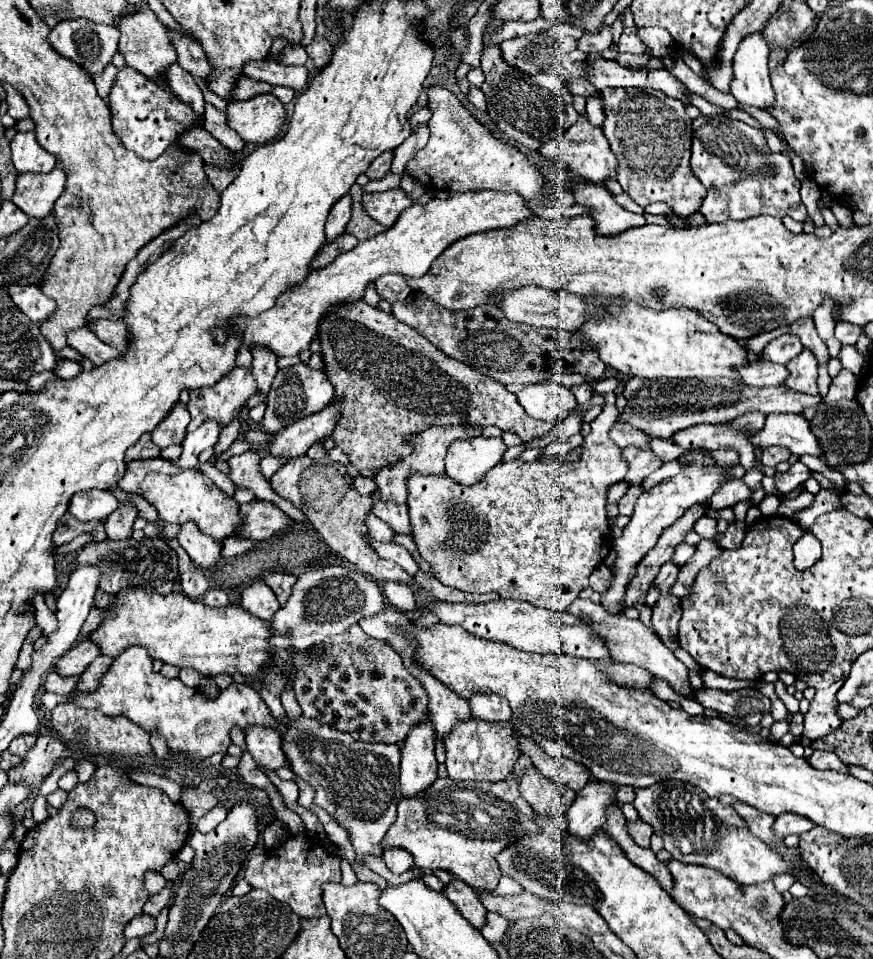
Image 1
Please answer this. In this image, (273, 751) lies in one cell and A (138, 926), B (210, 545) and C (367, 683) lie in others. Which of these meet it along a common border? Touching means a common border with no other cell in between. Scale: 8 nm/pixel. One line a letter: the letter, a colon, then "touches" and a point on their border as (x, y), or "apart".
A: apart
B: apart
C: apart

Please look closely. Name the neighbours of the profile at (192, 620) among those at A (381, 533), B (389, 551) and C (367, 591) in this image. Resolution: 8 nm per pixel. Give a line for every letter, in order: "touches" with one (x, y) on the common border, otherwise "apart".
A: apart
B: apart
C: touches (272, 648)

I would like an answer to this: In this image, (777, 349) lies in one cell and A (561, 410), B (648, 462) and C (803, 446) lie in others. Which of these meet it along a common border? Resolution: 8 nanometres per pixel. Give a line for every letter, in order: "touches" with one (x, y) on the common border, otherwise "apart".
A: apart
B: apart
C: apart

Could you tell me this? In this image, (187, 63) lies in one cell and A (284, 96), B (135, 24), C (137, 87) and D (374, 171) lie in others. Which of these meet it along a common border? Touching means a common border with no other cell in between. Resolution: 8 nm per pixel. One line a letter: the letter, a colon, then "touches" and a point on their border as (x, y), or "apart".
A: apart
B: touches (172, 45)
C: apart
D: apart

